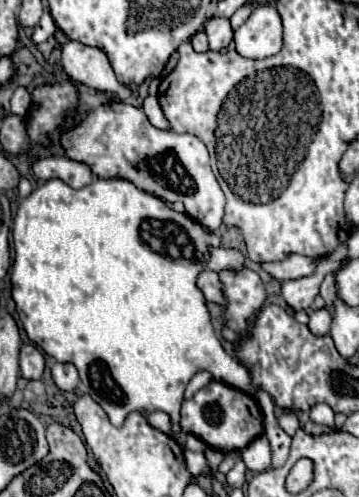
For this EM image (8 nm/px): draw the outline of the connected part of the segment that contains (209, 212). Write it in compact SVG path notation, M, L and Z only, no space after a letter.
M113 101L111 105L103 103L95 109L91 109L79 125L71 127L67 133L61 135L61 147L69 159L87 163L91 167L91 171L101 179L125 179L125 181L131 181L133 185L137 185L141 191L147 191L167 203L181 201L181 203L185 203L187 215L211 231L217 231L223 225L225 195L209 167L209 153L207 153L207 147L203 145L203 141L189 133L179 135L175 131L155 129L149 123L149 119L145 117L145 113L133 105Z

